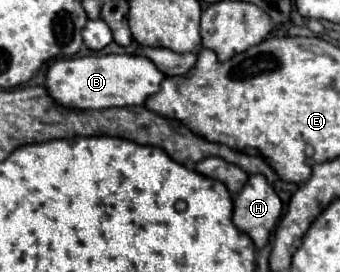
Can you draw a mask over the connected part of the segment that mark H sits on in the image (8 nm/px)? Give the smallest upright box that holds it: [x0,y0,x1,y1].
[234,175,282,249]

